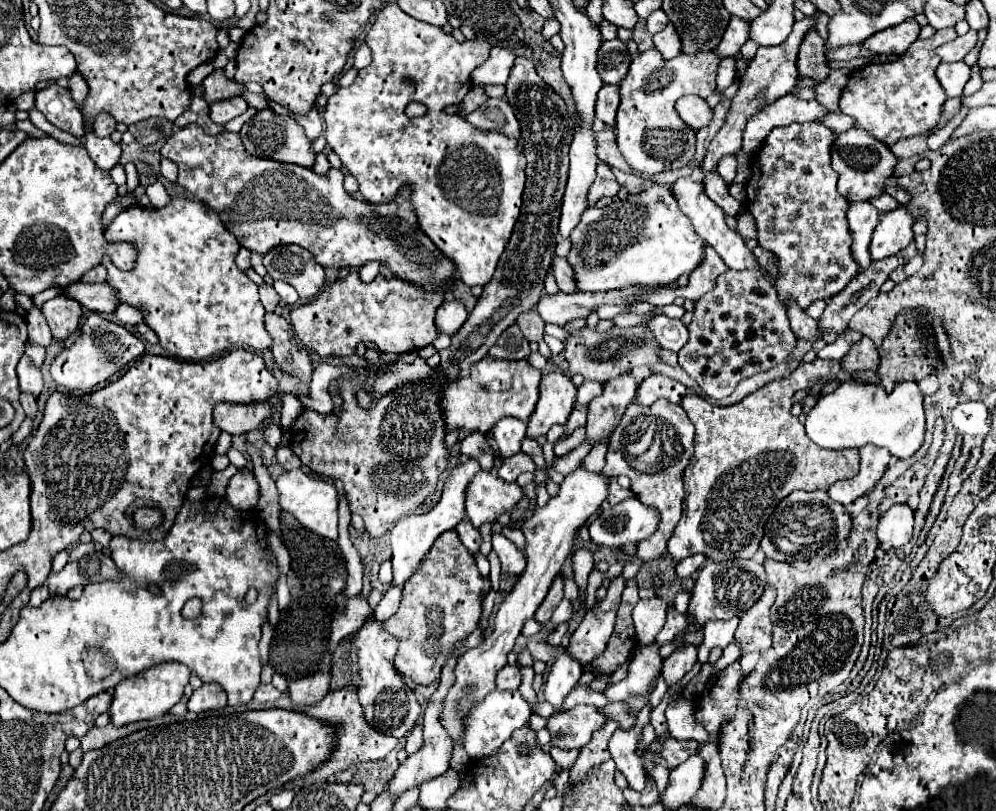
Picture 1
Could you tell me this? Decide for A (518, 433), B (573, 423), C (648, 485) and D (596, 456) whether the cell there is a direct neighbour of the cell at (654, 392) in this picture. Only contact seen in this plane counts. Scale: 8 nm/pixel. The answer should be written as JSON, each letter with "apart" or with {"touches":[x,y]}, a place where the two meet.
{"A":"apart","B":"apart","C":{"touches":[655,401]},"D":"apart"}

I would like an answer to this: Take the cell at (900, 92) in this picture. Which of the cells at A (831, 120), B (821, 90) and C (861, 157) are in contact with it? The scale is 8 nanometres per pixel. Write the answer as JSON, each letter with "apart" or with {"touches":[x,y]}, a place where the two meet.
{"A":{"touches":[848,115]},"B":{"touches":[841,91]},"C":{"touches":[872,135]}}

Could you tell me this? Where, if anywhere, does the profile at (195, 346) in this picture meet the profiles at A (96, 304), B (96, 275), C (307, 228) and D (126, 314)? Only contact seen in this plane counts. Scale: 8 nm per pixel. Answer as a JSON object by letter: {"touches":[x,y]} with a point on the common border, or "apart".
{"A":{"touches":[115,291]},"B":{"touches":[106,271]},"C":{"touches":[219,216]},"D":{"touches":[135,308]}}

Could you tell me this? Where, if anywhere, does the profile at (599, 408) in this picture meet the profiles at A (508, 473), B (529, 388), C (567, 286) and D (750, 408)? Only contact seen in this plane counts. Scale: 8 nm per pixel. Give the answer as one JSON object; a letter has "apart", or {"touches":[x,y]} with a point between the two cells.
{"A":"apart","B":"apart","C":"apart","D":"apart"}

